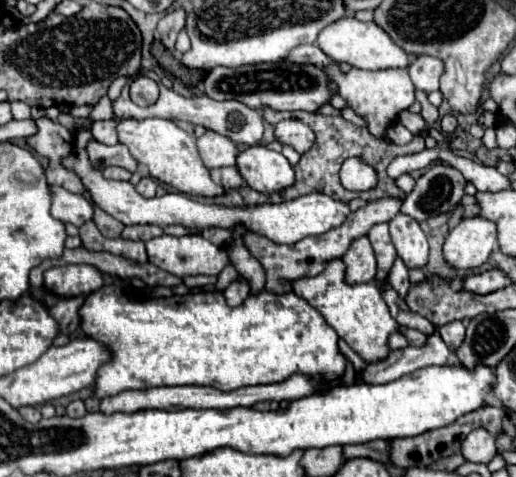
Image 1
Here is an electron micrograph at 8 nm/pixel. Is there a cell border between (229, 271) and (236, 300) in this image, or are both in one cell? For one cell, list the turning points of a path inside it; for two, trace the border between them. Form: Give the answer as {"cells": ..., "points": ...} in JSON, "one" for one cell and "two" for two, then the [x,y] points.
{"cells":"two","points":[[223,292],[234,280],[237,280],[239,277]]}

